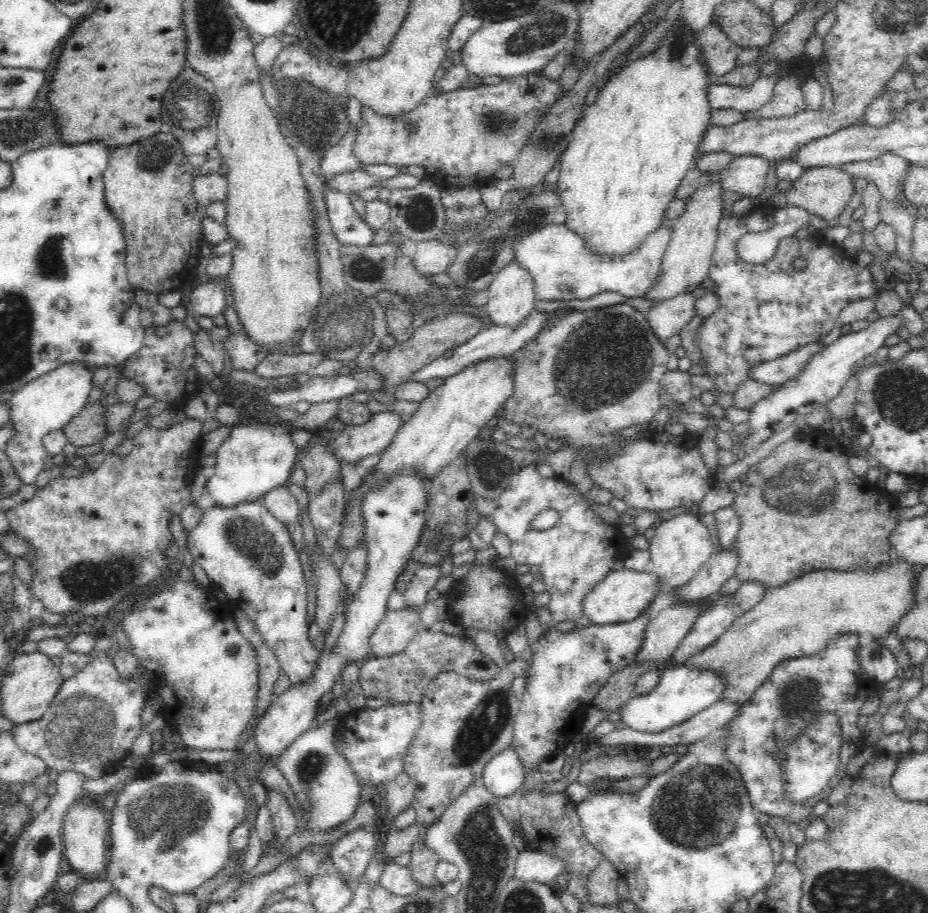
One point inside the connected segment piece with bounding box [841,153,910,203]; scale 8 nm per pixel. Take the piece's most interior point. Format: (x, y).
(887, 171)

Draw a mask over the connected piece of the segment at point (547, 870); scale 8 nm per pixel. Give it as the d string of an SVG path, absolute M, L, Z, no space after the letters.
M521 848L511 878L549 885L561 873L562 859L542 854L538 850Z

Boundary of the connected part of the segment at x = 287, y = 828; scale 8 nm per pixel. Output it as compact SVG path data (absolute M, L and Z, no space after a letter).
M267 791L265 805L271 812L274 840L272 842L261 842L262 852L260 858L275 854L281 848L281 845L286 842L286 839L292 836L297 828L300 828L294 811L288 807L282 793Z

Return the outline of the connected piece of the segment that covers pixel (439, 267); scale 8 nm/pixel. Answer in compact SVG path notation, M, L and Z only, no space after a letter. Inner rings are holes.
M439 240L421 241L413 254L414 266L421 274L447 273L456 255L457 249L441 244Z

